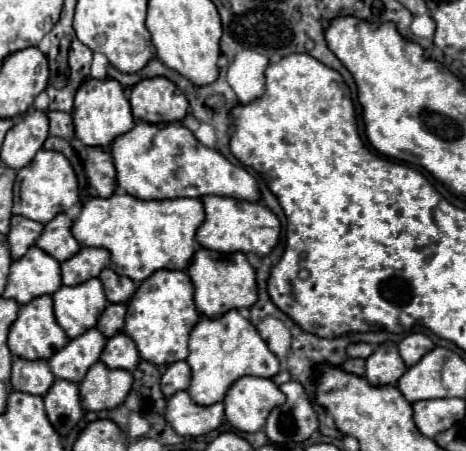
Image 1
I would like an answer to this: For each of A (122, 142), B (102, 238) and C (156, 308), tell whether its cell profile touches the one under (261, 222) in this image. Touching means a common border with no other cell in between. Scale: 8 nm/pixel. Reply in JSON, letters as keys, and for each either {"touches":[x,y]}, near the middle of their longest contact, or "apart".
{"A":{"touches":[230,196]},"B":{"touches":[201,221]},"C":"apart"}

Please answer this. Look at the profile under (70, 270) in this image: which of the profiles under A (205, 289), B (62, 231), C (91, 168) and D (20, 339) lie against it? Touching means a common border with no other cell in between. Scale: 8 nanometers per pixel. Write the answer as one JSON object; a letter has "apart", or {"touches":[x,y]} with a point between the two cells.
{"A":"apart","B":{"touches":[71,255]},"C":"apart","D":"apart"}

